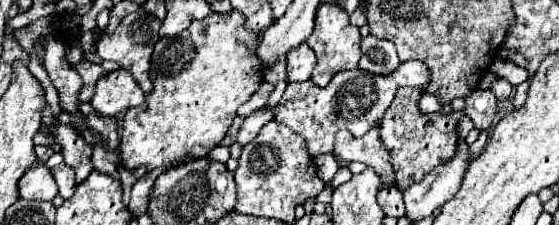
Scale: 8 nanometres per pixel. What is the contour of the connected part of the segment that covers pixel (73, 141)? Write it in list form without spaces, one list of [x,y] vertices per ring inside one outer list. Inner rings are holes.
[[[42,124],[42,130],[52,130],[54,142],[60,144],[60,148],[62,148],[64,162],[76,170],[78,182],[86,180],[90,176],[90,172],[94,170],[94,166],[92,166],[92,146],[76,130],[72,130],[72,126],[66,126],[66,124],[50,126],[50,128],[46,128]]]

